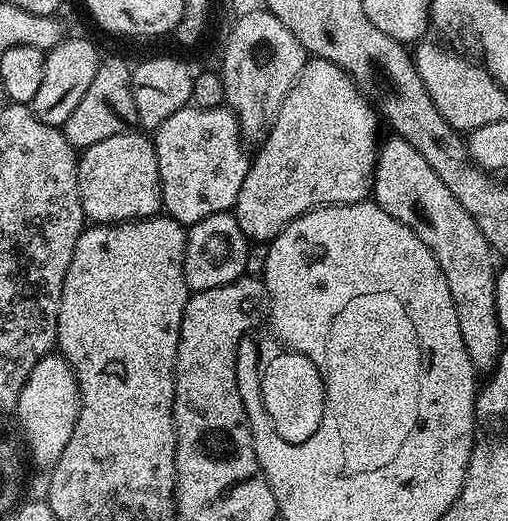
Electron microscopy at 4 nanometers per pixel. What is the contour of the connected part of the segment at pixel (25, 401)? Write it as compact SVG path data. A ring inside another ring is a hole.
M52 353L33 365L33 373L29 373L21 389L18 415L19 423L27 434L25 447L30 462L44 469L54 467L61 453L65 453L65 445L69 445L69 437L73 437L79 417L79 382L70 363L62 355Z

